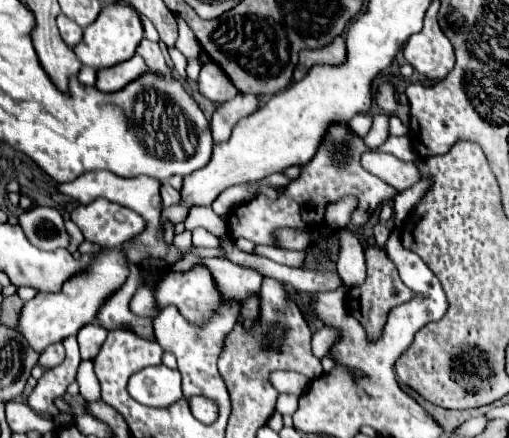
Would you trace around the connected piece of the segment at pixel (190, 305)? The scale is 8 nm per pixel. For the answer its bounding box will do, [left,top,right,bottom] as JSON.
[157,268,219,324]

